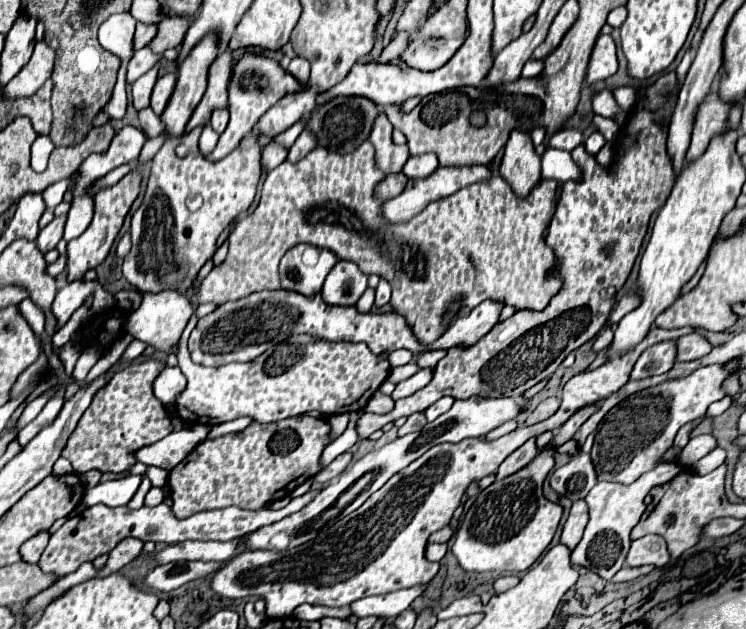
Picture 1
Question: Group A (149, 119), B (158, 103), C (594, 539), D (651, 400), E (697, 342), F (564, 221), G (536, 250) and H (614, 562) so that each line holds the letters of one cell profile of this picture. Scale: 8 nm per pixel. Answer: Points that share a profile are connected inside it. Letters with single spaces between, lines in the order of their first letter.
A
B
C H
D
E
F
G

